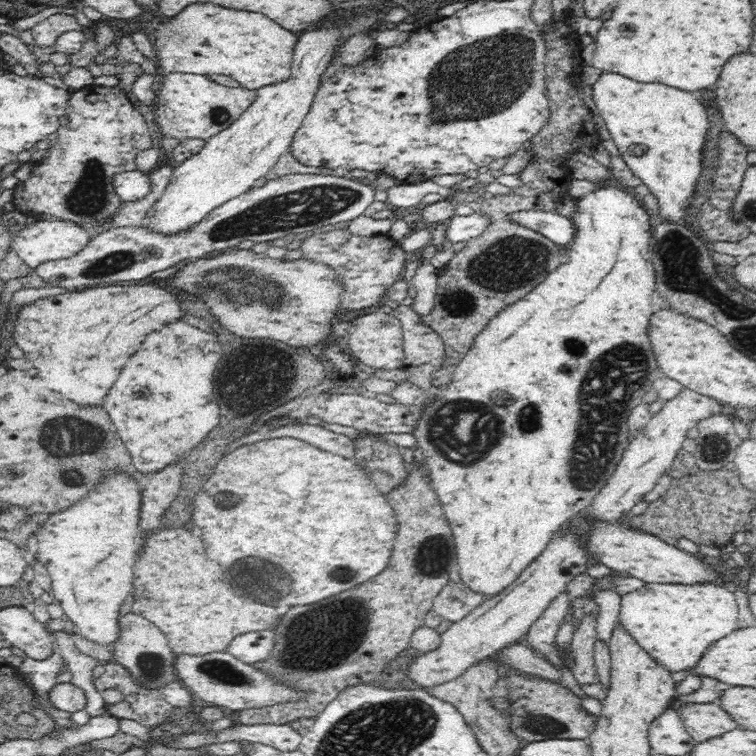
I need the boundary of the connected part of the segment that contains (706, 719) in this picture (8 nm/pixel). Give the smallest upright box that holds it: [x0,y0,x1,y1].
[678,703,740,743]

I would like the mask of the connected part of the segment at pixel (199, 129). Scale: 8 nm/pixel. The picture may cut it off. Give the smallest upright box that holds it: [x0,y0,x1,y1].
[154,74,257,141]

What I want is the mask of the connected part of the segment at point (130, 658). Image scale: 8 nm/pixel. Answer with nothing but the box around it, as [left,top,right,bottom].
[112,613,178,689]

